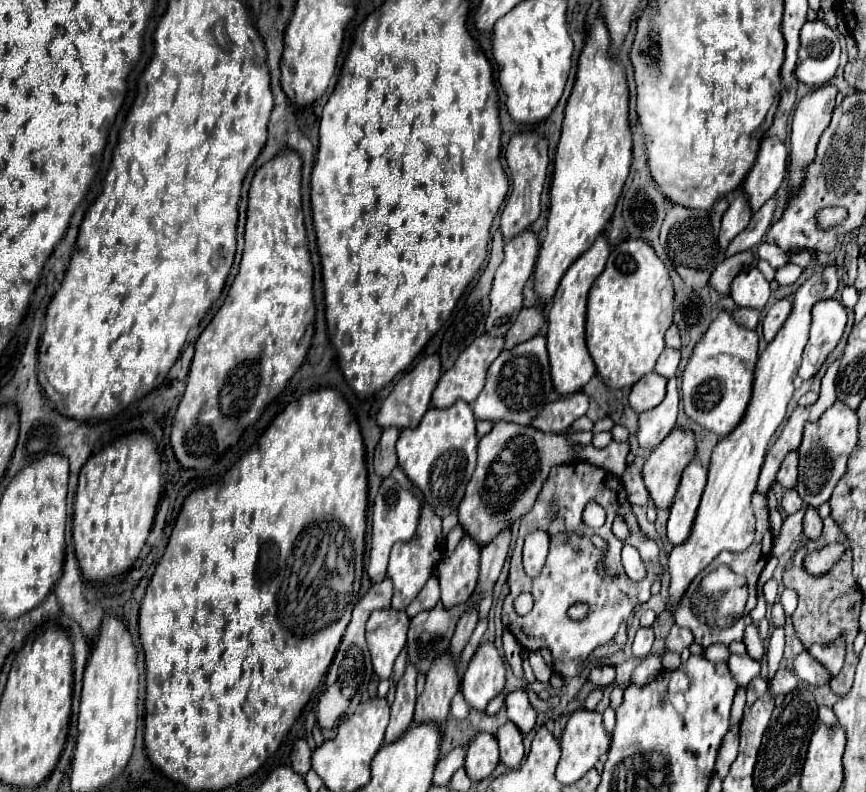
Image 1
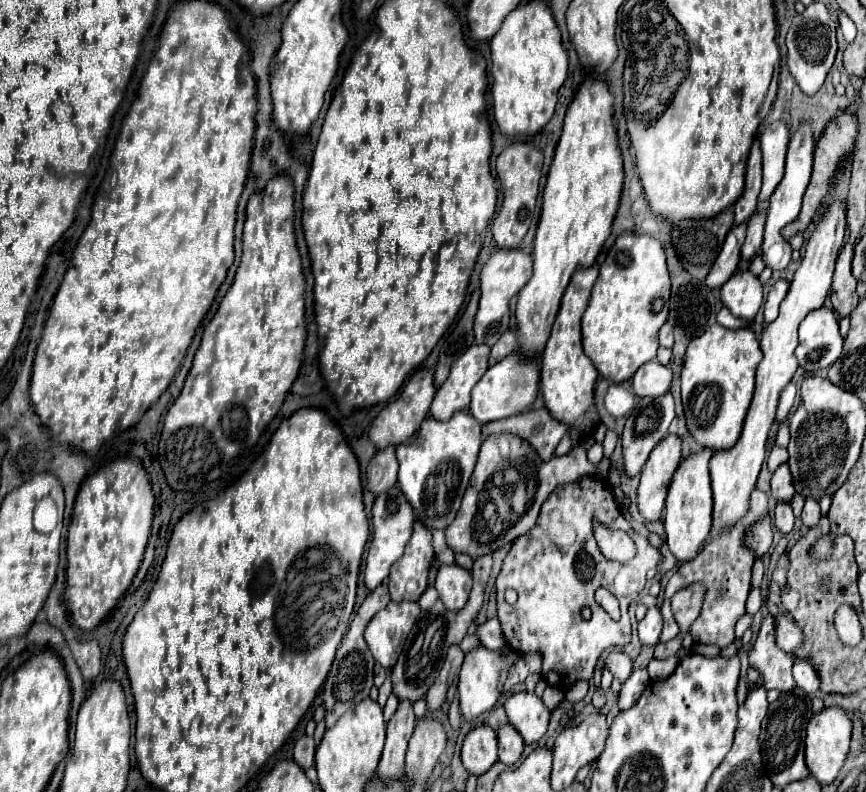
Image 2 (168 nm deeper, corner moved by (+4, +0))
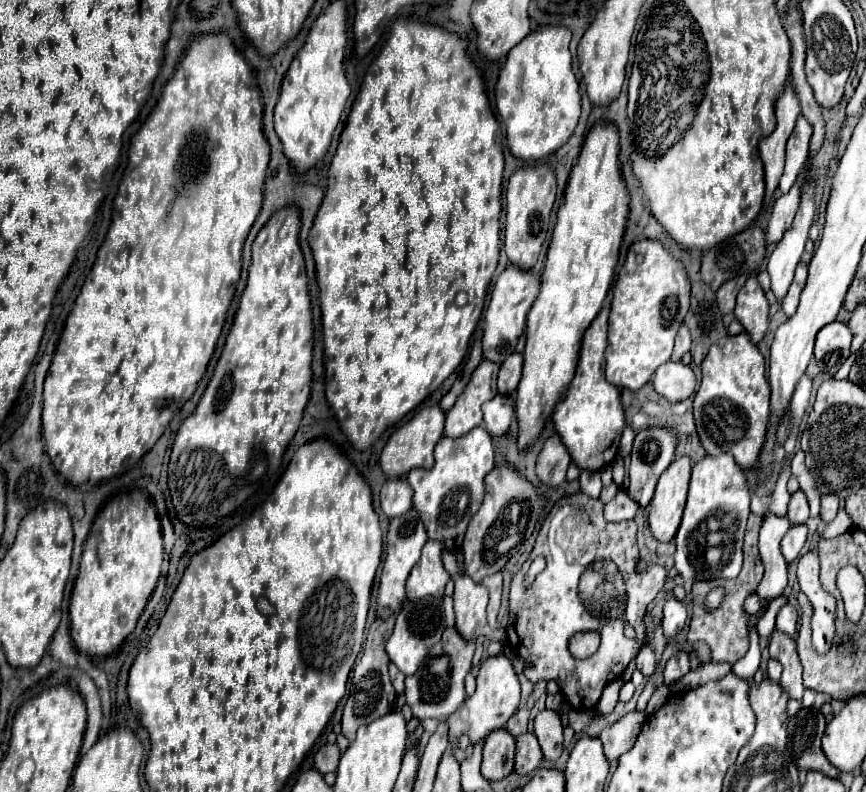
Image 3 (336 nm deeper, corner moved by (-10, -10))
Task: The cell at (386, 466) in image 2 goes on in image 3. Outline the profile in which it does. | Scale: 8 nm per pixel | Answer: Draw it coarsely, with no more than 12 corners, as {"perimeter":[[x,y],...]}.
{"perimeter":[[406,477],[388,479],[380,505],[388,519],[412,507]]}

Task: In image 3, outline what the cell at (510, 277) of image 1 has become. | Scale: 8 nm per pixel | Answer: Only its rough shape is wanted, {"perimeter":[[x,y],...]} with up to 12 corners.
{"perimeter":[[508,265],[484,315],[484,357],[514,353],[540,293],[532,271]]}

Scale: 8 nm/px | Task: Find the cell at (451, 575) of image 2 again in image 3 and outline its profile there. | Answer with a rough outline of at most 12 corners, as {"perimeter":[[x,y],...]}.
{"perimeter":[[460,575],[454,587],[456,629],[486,635],[488,589]]}

